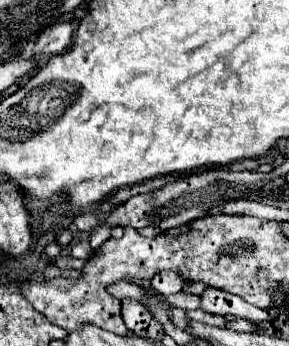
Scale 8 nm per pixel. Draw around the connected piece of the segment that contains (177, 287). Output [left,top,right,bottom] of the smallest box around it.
[151,271,183,295]

